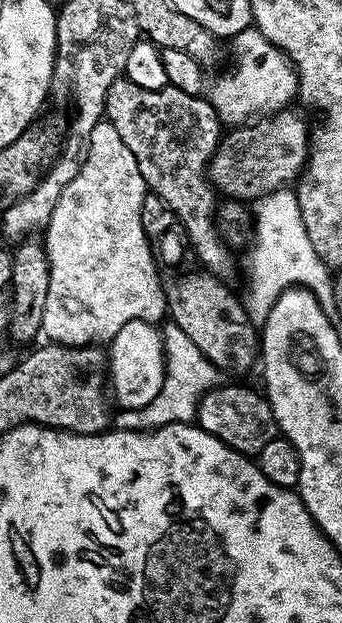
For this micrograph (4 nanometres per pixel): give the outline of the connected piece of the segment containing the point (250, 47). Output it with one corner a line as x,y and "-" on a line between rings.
254,26
234,33
232,40
235,40
231,44
235,65
209,88
210,102
220,121
227,126
238,126
260,114
284,111
290,105
287,103
296,99
299,85
298,75
287,55
280,48
274,48

